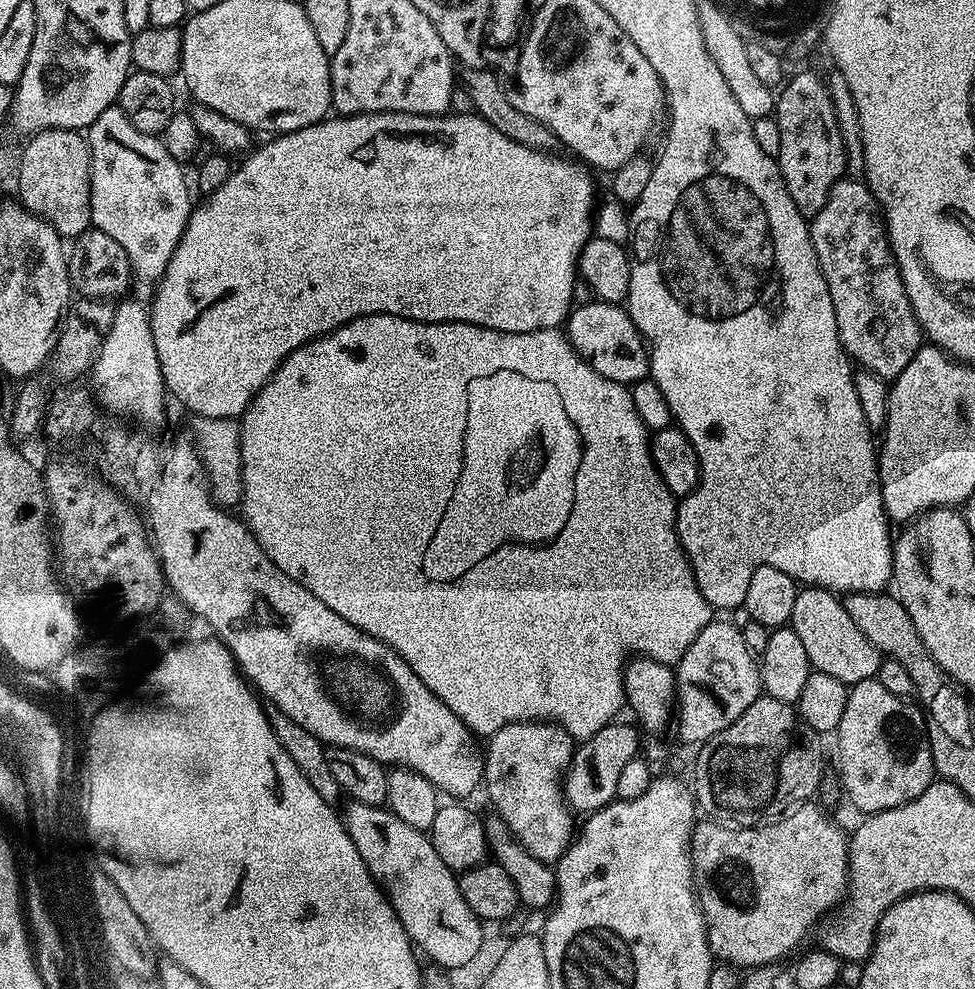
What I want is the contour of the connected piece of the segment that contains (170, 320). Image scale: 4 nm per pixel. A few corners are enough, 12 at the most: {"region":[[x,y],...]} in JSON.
{"region":[[472,112],[253,147],[150,301],[240,418],[359,316],[559,329],[589,165]]}

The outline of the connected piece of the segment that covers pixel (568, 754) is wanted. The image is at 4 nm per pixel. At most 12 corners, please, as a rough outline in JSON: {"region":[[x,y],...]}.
{"region":[[560,724],[486,740],[484,780],[517,843],[555,865],[574,839]]}

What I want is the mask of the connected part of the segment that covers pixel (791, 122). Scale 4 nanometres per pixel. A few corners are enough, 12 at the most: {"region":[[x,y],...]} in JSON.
{"region":[[789,75],[776,96],[780,173],[805,218],[845,179],[829,85]]}

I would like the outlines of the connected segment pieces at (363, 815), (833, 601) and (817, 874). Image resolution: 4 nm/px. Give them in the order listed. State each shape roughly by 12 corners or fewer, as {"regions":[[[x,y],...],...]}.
{"regions":[[[355,802],[342,819],[413,945],[445,970],[485,947],[428,832]],[[804,586],[790,626],[813,669],[854,685],[882,654],[837,593]],[[816,802],[692,830],[717,961],[790,955],[845,899],[849,837]]]}

